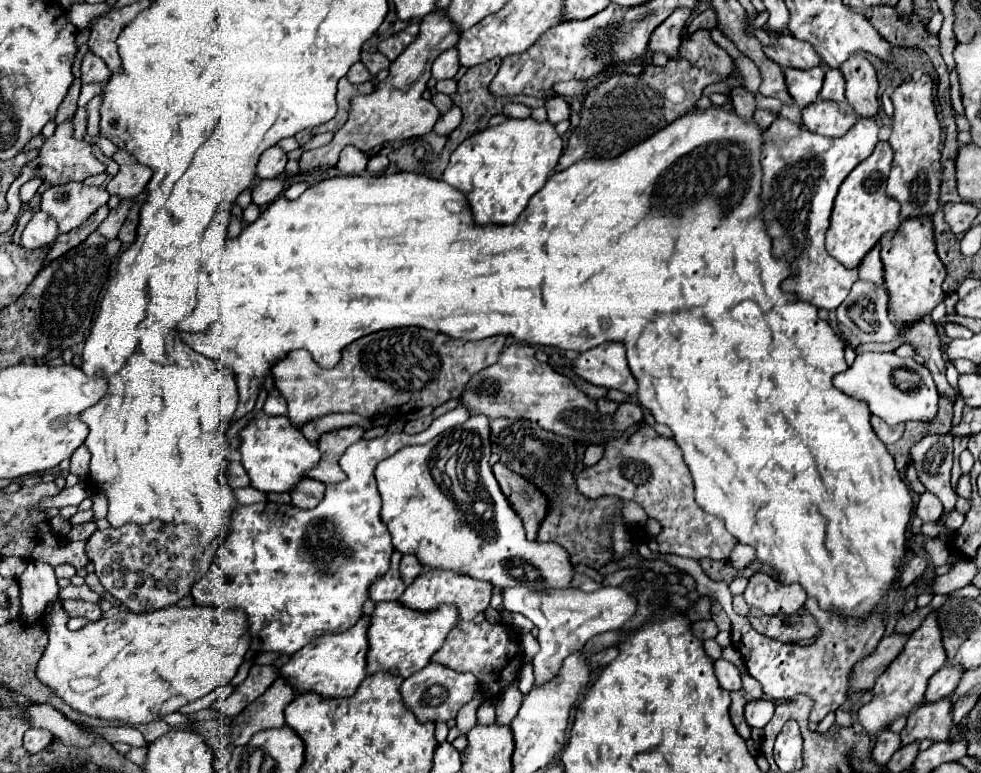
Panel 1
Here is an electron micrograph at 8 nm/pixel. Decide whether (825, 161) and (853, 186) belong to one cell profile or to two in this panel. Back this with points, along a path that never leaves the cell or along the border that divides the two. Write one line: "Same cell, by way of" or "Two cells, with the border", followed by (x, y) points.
Two cells, with the border (826, 234), (830, 226), (834, 201), (841, 184), (865, 158), (868, 158), (873, 153), (875, 146), (880, 142)

